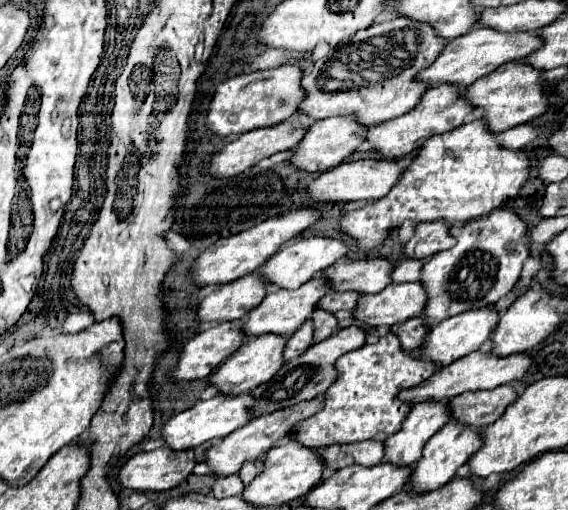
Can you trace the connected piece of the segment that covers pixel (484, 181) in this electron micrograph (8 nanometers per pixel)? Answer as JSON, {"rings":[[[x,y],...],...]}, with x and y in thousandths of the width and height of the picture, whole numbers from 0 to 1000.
{"rings":[[[829,233],[798,257],[759,269],[685,382],[611,414],[597,449],[625,465],[636,488],[657,488],[688,449],[706,445],[713,429],[724,429],[727,437],[762,429],[783,429],[794,441],[805,433],[819,437],[850,425],[903,390],[928,359],[931,339],[935,312],[921,292],[903,296],[882,288],[875,261],[861,261],[850,233]]]}

